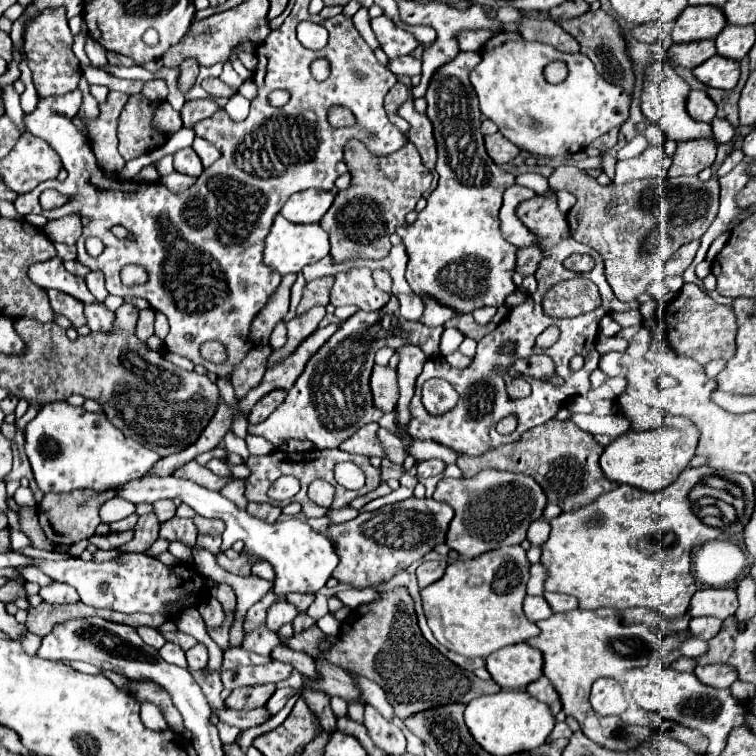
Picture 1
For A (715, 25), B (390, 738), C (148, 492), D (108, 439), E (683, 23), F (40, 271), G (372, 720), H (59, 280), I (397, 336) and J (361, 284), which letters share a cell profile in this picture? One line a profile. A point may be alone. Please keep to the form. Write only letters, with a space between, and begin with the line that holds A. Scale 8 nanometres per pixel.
A E
B G
C
D
F H
I
J

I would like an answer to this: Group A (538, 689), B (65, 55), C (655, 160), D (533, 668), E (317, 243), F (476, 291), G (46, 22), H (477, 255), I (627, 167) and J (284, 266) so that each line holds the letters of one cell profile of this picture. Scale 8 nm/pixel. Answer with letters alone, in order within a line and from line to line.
A
B G
C I
D
E J
F H

